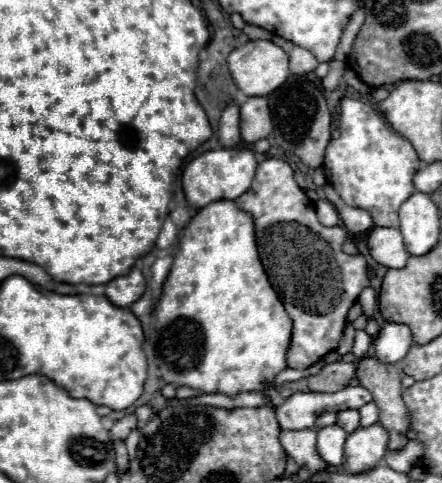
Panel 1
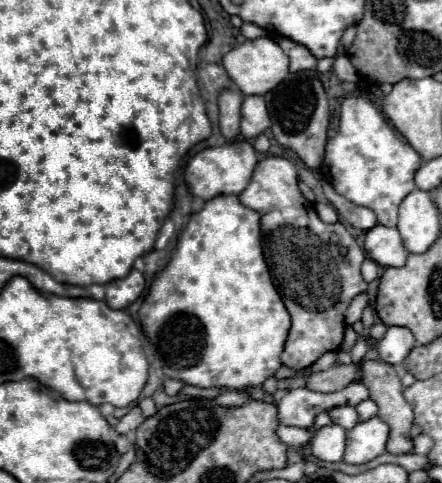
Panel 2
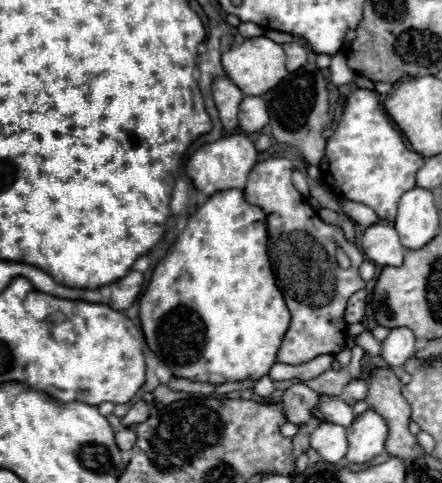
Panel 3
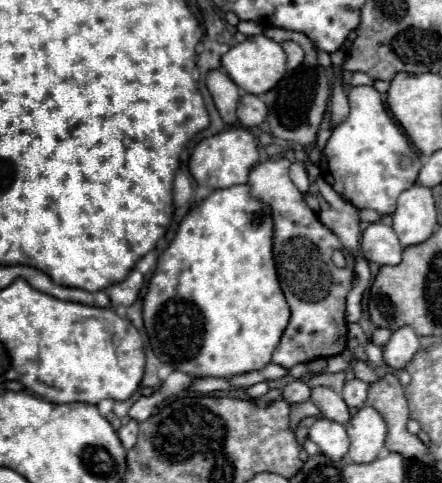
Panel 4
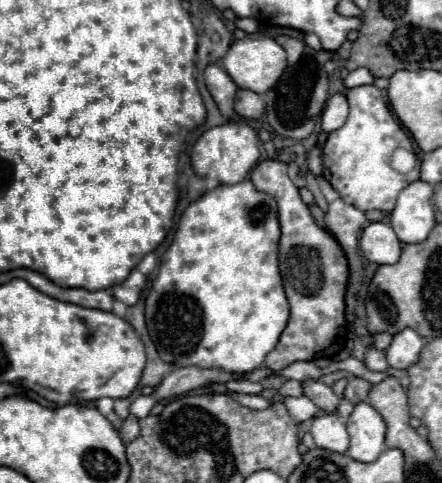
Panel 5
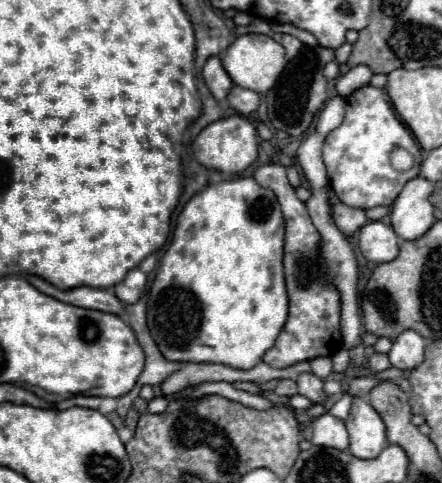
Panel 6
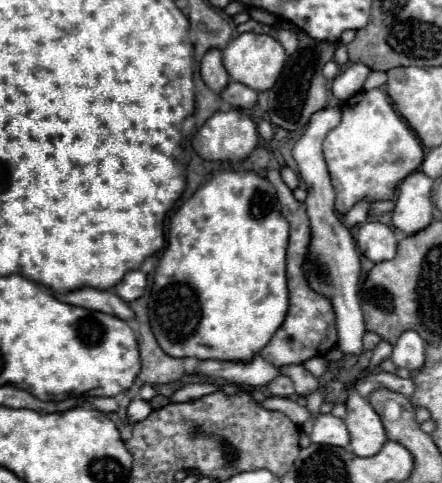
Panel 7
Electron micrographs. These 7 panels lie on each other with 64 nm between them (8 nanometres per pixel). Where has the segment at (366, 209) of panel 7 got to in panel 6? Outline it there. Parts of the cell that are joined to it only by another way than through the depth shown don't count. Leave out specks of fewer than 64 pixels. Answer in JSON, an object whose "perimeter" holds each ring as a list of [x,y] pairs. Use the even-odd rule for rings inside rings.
{"perimeter":[[[332,194],[332,210],[334,210],[334,222],[348,238],[368,222],[366,212],[362,208],[348,208],[340,204],[334,194]]]}

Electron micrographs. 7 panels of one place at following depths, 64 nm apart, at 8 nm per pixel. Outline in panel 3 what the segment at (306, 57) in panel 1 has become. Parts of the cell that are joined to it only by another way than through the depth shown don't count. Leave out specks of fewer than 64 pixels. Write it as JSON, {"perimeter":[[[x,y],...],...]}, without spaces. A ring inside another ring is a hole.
{"perimeter":[[[282,44],[282,48],[288,56],[288,62],[286,62],[288,72],[294,72],[306,64],[306,50],[300,44]]]}

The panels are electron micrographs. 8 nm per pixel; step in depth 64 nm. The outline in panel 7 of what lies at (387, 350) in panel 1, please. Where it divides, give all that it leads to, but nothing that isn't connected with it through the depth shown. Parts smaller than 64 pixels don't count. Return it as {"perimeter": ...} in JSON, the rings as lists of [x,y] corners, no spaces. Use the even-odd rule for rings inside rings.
{"perimeter":[[[408,330],[394,344],[394,352],[392,352],[390,360],[398,368],[408,368],[408,370],[416,372],[424,366],[424,350],[426,350],[426,342],[420,338],[420,334]]]}

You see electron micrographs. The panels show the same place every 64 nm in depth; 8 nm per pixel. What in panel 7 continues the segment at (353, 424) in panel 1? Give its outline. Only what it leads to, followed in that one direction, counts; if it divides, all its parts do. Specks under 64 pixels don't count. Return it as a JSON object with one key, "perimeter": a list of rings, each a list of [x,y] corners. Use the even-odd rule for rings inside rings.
{"perimeter":[[[288,364],[288,366],[280,368],[280,372],[294,382],[296,394],[300,394],[300,396],[308,396],[318,388],[318,380],[302,364]]]}

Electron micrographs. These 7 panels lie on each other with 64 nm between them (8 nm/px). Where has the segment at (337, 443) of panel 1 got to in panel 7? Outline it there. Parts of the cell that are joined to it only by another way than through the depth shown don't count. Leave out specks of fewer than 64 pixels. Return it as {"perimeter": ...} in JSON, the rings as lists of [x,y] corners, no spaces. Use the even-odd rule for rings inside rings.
{"perimeter":[[[320,414],[314,422],[310,440],[316,444],[346,448],[350,442],[350,436],[348,436],[348,430],[346,430],[346,424],[342,418],[336,418],[334,414]]]}

